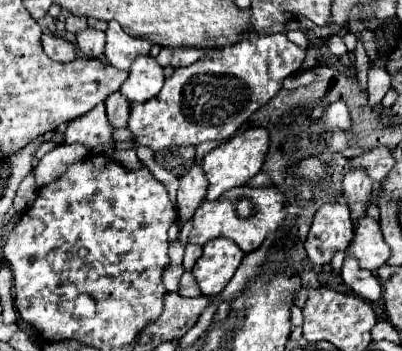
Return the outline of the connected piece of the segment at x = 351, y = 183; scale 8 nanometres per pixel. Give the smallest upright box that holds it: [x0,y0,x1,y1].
[342,169,374,225]

